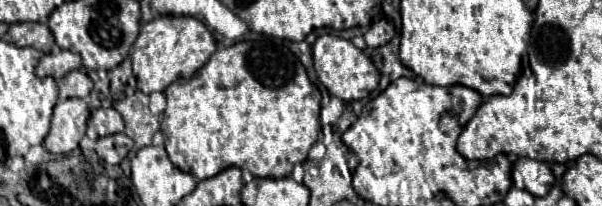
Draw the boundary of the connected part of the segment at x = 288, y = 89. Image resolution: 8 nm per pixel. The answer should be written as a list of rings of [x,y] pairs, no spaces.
[[[244,40],[244,42],[232,44],[230,48],[216,50],[210,56],[210,60],[198,70],[198,74],[194,78],[170,84],[164,94],[168,98],[168,104],[166,104],[166,110],[164,110],[164,116],[162,116],[162,132],[164,132],[164,138],[166,138],[166,152],[168,152],[168,156],[170,156],[170,160],[176,168],[180,168],[182,172],[190,172],[192,176],[196,176],[200,180],[216,176],[218,172],[222,172],[230,166],[248,168],[258,178],[284,178],[284,176],[290,176],[292,166],[306,160],[310,146],[318,140],[318,134],[320,134],[320,92],[308,80],[308,74],[306,74],[302,62],[286,46],[274,46],[274,42]]]

